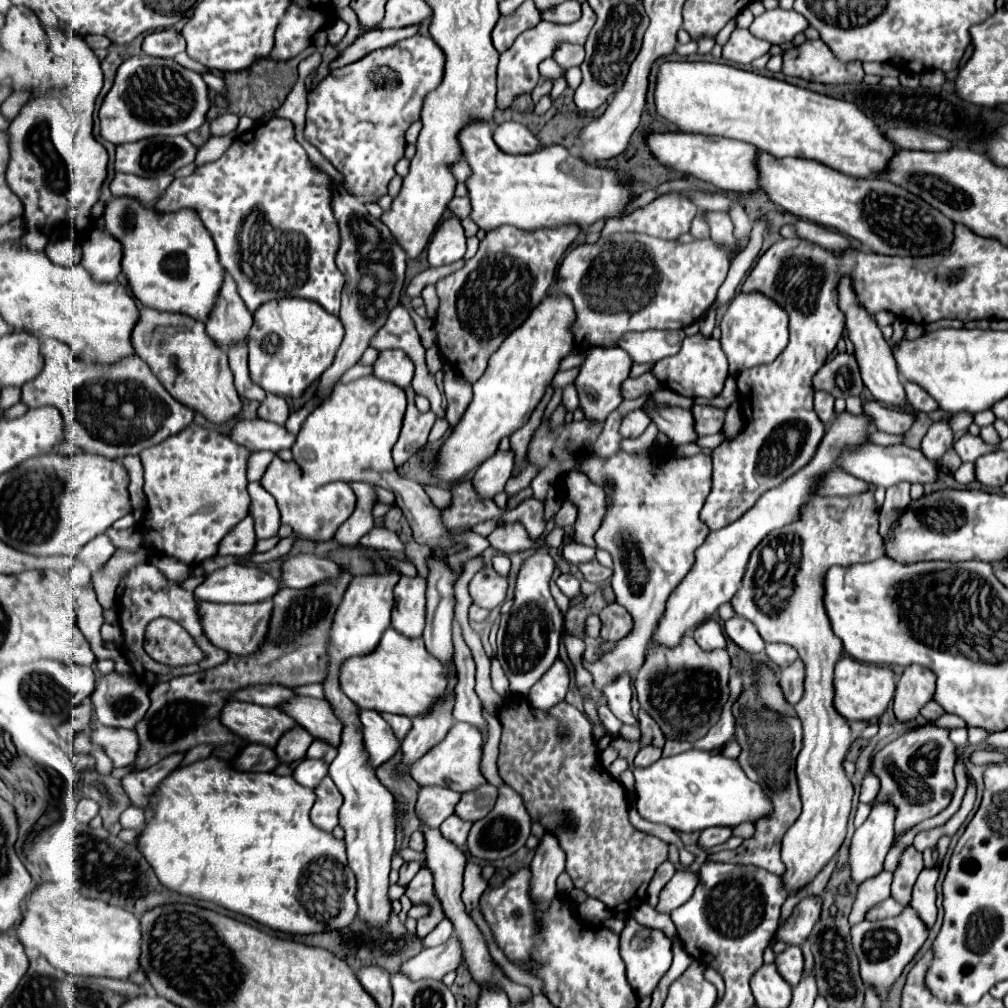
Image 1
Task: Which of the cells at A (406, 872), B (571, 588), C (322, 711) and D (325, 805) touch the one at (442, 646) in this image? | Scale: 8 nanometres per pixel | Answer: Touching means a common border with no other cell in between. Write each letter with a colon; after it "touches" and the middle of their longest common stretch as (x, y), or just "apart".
A: apart
B: apart
C: apart
D: apart

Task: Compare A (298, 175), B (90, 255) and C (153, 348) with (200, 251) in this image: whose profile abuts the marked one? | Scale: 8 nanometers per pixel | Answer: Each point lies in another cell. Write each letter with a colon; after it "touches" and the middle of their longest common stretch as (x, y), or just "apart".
A: touches (203, 225)
B: touches (117, 241)
C: touches (174, 312)

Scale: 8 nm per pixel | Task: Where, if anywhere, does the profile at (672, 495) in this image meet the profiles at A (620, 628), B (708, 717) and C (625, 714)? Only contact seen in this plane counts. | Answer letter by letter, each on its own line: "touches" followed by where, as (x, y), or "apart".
A: touches (631, 619)
B: touches (643, 660)
C: touches (614, 682)

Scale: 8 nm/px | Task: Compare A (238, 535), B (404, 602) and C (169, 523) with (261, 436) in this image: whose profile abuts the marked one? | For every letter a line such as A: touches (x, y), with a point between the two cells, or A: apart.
A: apart
B: apart
C: touches (238, 443)

